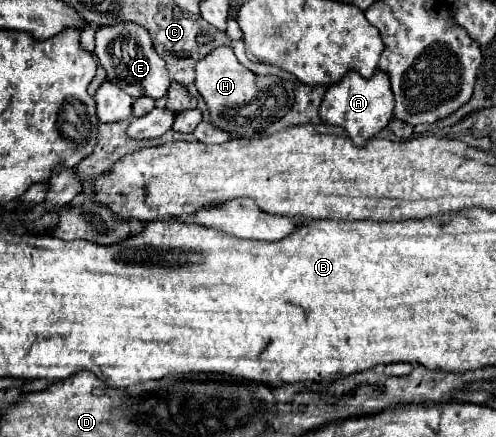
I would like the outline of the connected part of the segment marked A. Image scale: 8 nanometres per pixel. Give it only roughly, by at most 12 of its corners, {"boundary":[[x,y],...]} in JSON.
{"boundary":[[349,70],[327,88],[325,124],[361,146],[391,122],[387,72]]}

